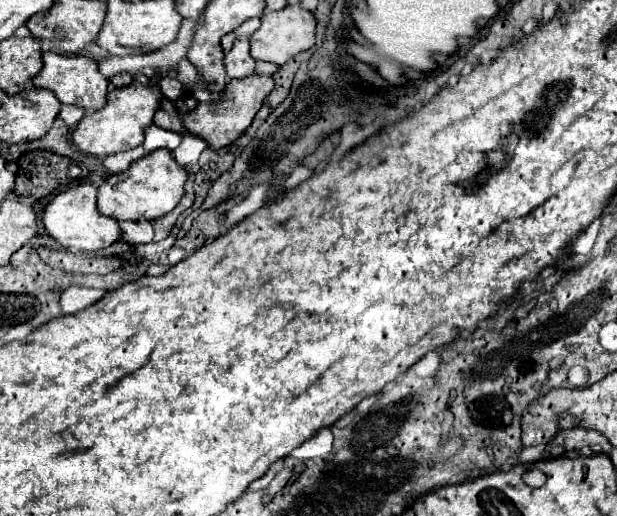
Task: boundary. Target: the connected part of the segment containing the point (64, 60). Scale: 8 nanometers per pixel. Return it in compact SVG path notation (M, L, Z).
M46 51L42 55L42 61L44 61L42 71L32 79L36 87L52 91L60 99L60 103L72 103L72 105L84 107L86 111L98 111L106 105L108 79L98 71L98 63L92 57L86 57L86 55L64 57L54 51Z

